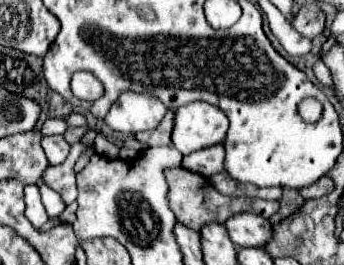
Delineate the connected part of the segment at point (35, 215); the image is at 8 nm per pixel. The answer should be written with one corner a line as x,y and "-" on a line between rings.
27,185
25,187
25,217
31,221
35,229
41,229
47,223
47,213
41,203
41,193
37,185

